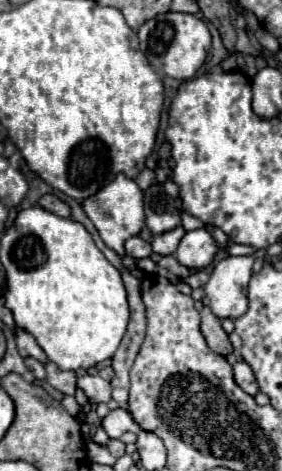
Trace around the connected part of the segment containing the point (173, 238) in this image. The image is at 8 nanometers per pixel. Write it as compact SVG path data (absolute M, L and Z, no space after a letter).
M177 225L175 229L171 229L171 231L163 233L163 235L155 235L153 241L151 241L153 251L159 253L159 255L173 255L179 241L181 241L181 237L183 237L183 233L185 233L183 225Z

